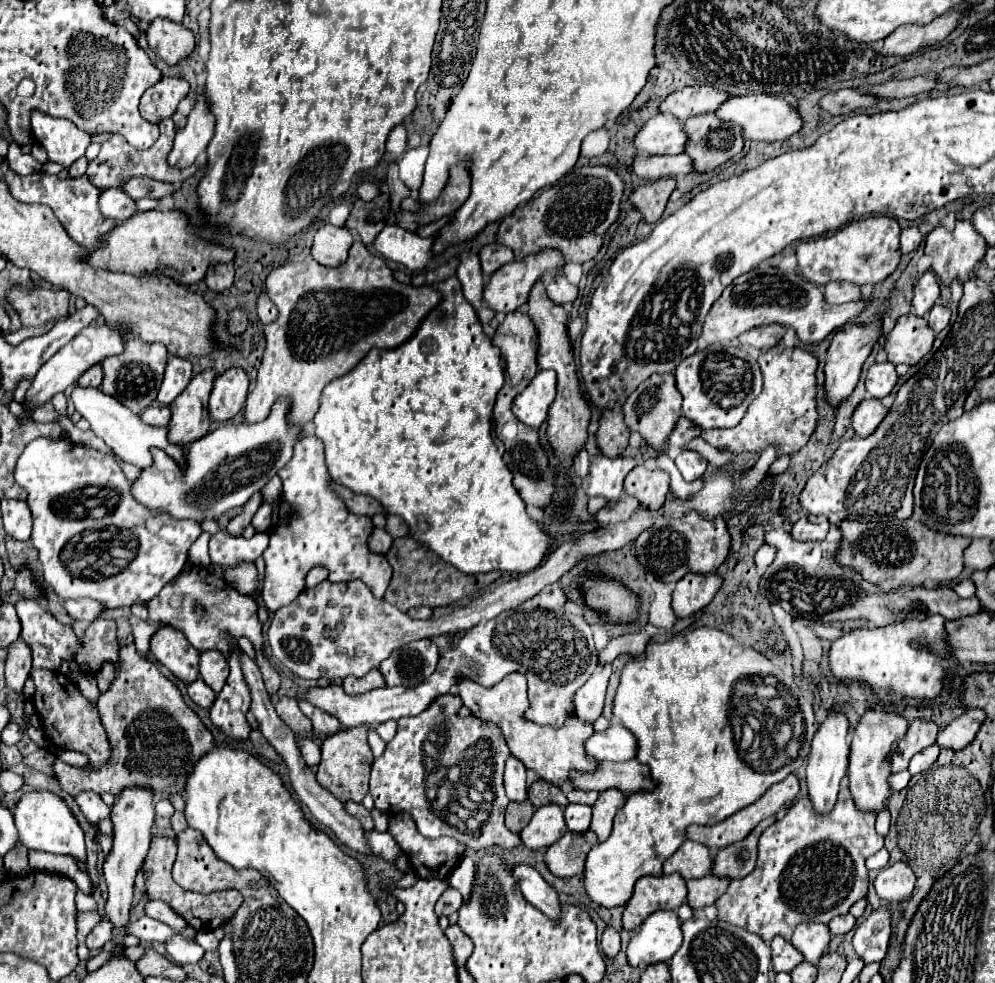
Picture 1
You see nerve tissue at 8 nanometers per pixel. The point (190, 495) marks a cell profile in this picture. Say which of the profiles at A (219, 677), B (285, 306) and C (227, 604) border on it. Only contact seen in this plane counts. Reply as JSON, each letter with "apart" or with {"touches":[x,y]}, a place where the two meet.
{"A":"apart","B":{"touches":[270,412]},"C":"apart"}

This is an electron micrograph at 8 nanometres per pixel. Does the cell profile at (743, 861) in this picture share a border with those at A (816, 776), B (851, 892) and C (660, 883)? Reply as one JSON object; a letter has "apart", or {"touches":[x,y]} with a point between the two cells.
{"A":"apart","B":{"touches":[757,853]},"C":"apart"}

